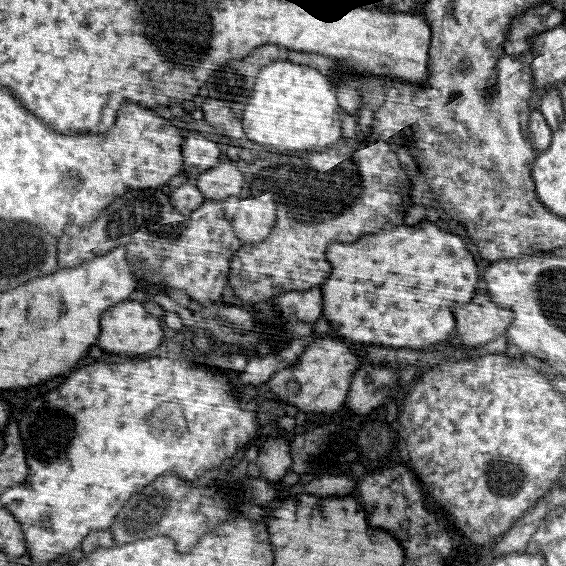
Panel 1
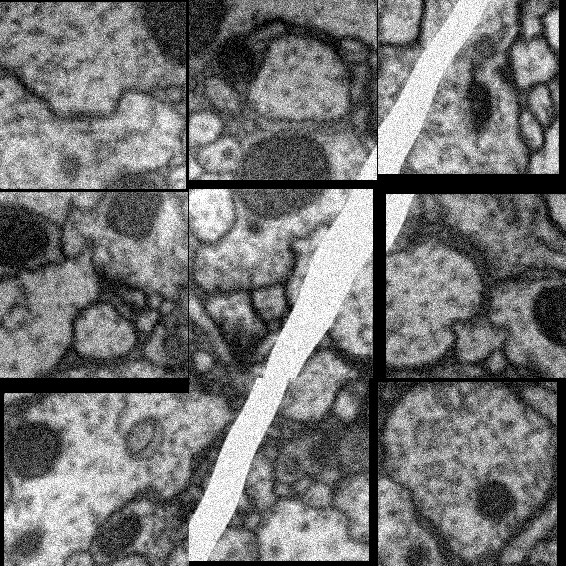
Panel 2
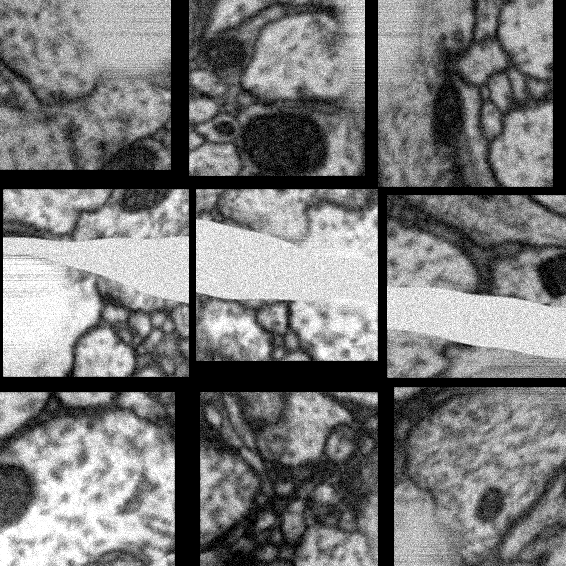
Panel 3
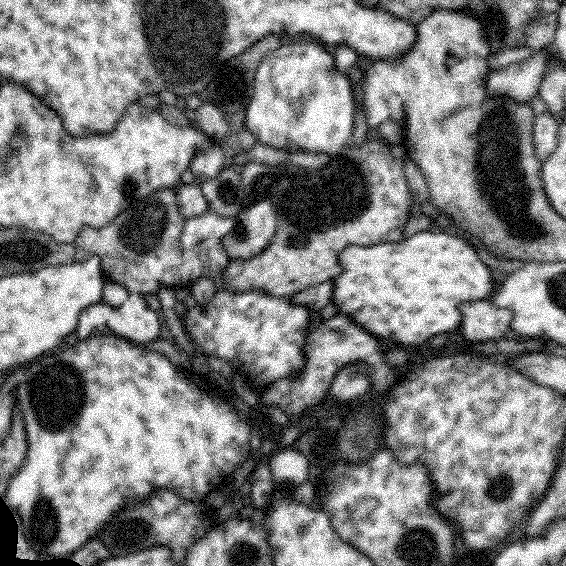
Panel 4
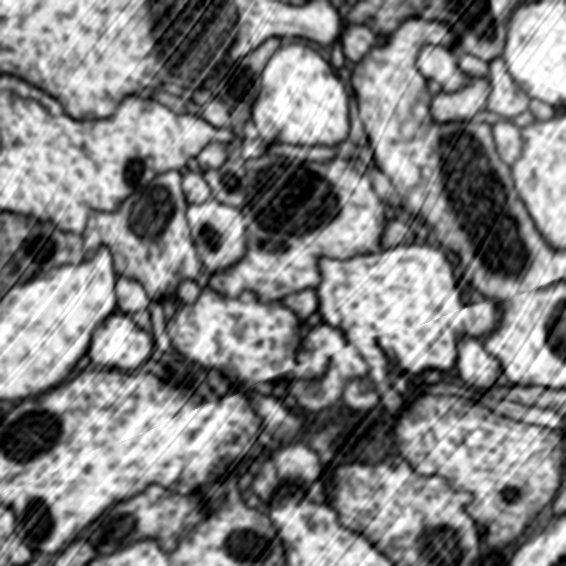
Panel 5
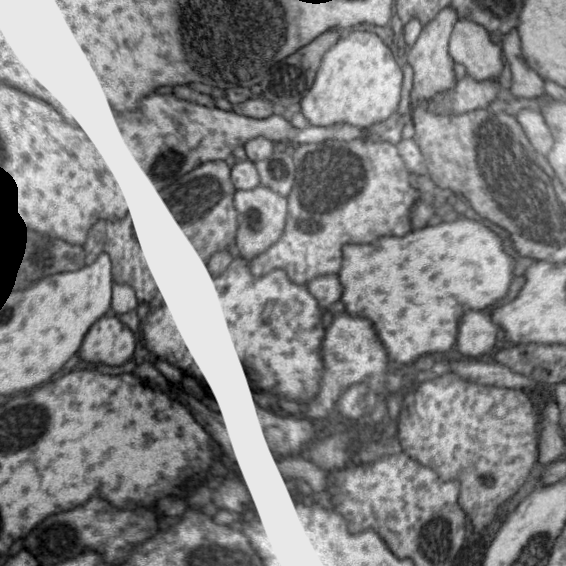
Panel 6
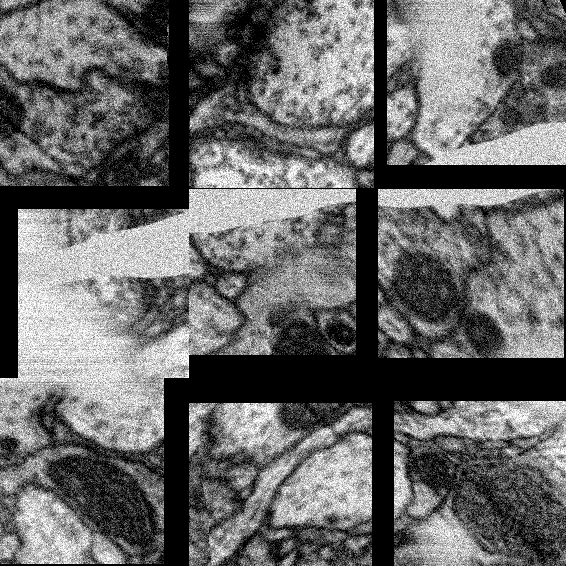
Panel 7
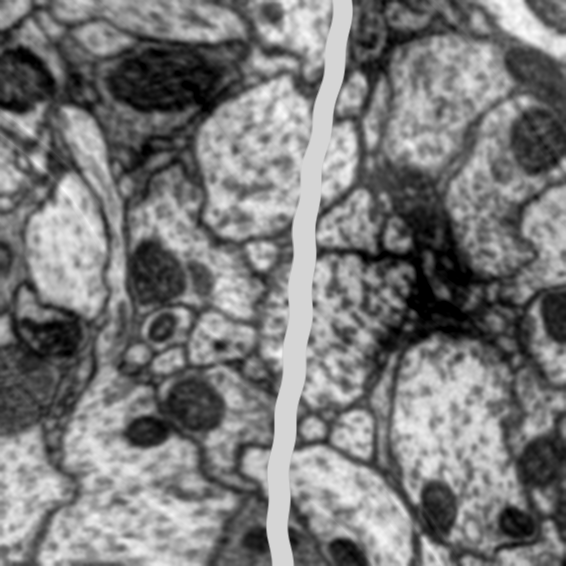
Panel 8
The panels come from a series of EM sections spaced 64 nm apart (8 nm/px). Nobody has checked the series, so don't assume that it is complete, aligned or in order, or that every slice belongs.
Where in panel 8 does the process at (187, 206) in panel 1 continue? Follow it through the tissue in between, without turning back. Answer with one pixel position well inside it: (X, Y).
(170, 361)

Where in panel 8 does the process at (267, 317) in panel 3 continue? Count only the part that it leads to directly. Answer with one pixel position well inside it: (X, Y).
(262, 254)

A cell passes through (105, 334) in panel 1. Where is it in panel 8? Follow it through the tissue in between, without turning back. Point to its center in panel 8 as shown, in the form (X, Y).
(353, 434)

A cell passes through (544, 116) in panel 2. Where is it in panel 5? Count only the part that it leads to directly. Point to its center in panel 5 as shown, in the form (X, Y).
(506, 100)

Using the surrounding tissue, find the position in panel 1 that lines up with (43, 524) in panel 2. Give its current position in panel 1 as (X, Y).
(60, 503)

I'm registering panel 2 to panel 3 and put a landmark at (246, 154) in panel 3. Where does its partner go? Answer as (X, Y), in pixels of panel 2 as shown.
(242, 198)

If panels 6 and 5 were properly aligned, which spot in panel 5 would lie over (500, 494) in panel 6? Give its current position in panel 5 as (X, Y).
(525, 508)

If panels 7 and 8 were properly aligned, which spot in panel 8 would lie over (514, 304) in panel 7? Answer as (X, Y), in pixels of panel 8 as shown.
(161, 472)

